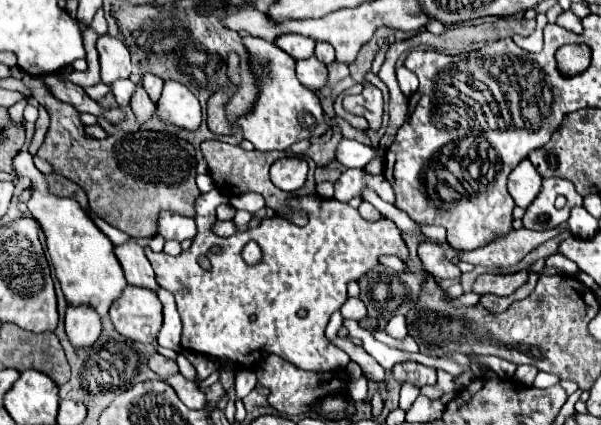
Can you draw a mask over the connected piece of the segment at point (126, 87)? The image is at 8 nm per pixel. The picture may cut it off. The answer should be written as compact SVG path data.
M119 80L119 82L113 82L111 84L111 92L113 92L115 102L119 106L127 106L129 104L133 90L135 90L135 84L131 80Z

